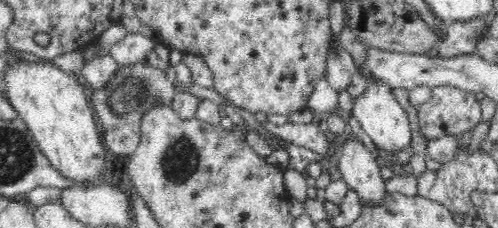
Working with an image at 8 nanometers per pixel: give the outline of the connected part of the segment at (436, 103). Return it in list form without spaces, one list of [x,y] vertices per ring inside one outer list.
[[[452,85],[432,88],[432,96],[417,108],[419,126],[427,139],[453,133],[458,138],[481,118],[475,93]]]

